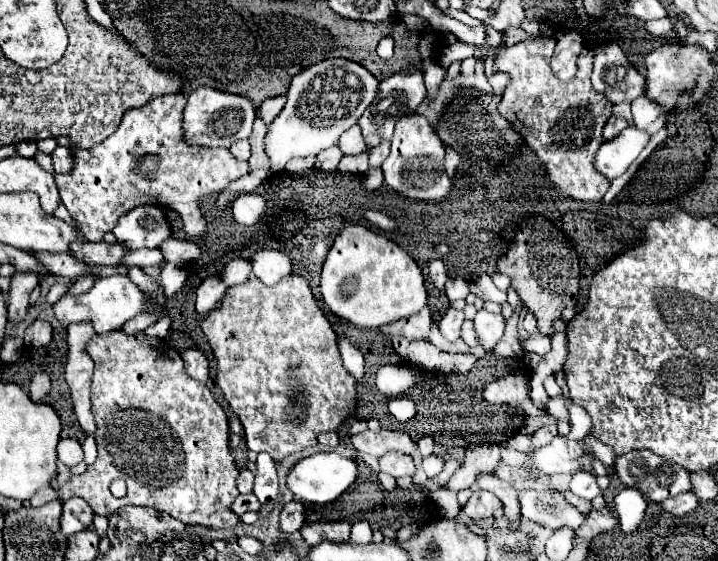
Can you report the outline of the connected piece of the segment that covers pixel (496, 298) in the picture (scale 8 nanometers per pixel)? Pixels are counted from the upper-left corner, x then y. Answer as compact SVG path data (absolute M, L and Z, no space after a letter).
M482 275L475 282L469 284L470 292L477 295L483 301L492 301L503 304L507 302L505 292L499 290L489 275Z

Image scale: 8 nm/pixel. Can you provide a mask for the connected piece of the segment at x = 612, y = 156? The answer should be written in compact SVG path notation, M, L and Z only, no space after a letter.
M629 126L613 140L603 142L595 158L595 168L609 180L617 178L631 166L631 162L641 154L647 142L649 142L647 132L639 130L637 126Z

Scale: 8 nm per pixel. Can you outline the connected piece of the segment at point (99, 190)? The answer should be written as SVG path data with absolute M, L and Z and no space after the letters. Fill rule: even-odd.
M183 94L157 96L141 108L125 112L125 120L107 140L91 150L75 150L75 166L67 174L57 174L55 182L61 202L67 206L75 228L91 242L101 242L105 232L111 232L117 220L139 204L157 204L173 208L181 214L183 230L192 238L207 233L207 222L197 202L227 188L233 180L249 172L247 162L239 162L225 148L199 148L183 140ZM153 154L159 158L159 168L151 176L137 168L137 162Z

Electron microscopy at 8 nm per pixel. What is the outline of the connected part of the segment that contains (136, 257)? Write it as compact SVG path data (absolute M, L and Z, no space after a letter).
M141 248L141 250L129 252L119 266L133 266L133 264L137 264L137 266L145 268L145 266L149 266L149 264L159 264L159 262L163 262L161 250L157 250L157 248L153 248L153 250Z

